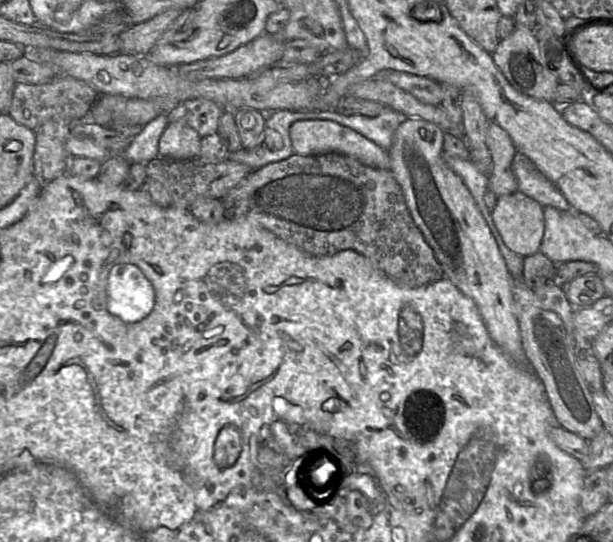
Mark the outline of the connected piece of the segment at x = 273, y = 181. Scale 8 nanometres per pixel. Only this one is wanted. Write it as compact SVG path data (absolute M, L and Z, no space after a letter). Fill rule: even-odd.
M335 152L308 156L294 154L253 170L220 200L226 219L259 223L279 238L312 256L332 256L346 249L355 250L399 286L422 287L445 276L433 249L415 225L402 189L390 169L370 167Z

